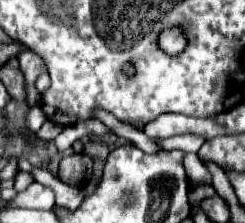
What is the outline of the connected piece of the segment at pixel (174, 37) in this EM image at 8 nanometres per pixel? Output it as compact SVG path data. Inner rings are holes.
M168 28L160 34L160 46L168 54L180 54L186 46L186 36L180 28Z

